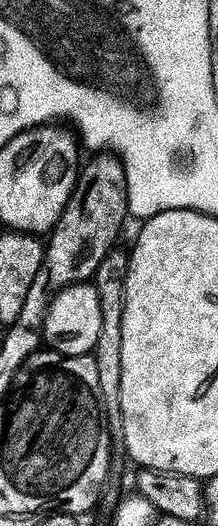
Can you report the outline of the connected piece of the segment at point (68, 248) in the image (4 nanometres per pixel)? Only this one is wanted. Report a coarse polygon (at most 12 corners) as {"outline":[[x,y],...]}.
{"outline":[[123,161],[82,168],[48,238],[22,328],[40,330],[53,294],[78,284],[91,240],[114,246],[129,221]]}

